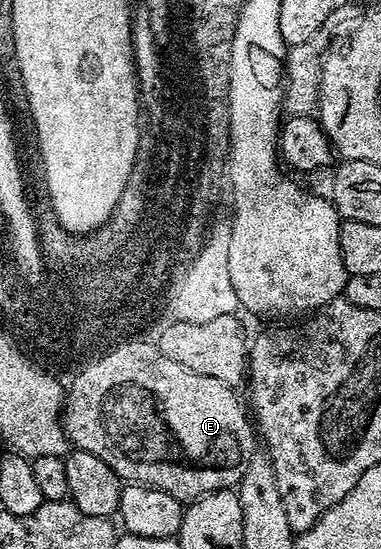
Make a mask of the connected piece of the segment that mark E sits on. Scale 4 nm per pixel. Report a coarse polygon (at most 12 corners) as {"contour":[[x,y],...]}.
{"contour":[[155,343],[67,385],[62,423],[121,481],[235,489],[258,436],[233,385]]}

